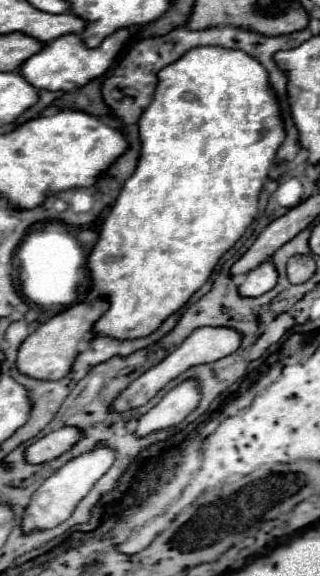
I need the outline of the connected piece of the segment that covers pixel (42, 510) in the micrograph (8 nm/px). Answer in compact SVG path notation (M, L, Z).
M97 447L91 453L85 453L69 463L65 463L55 475L51 475L31 497L31 503L27 505L27 509L23 511L23 519L21 519L21 529L23 535L35 533L35 531L45 531L45 529L53 529L59 523L63 523L65 519L69 519L69 515L73 513L73 509L77 507L77 503L91 491L91 487L95 485L95 481L101 477L101 473L105 473L111 465L113 465L113 451L105 449L105 447Z

